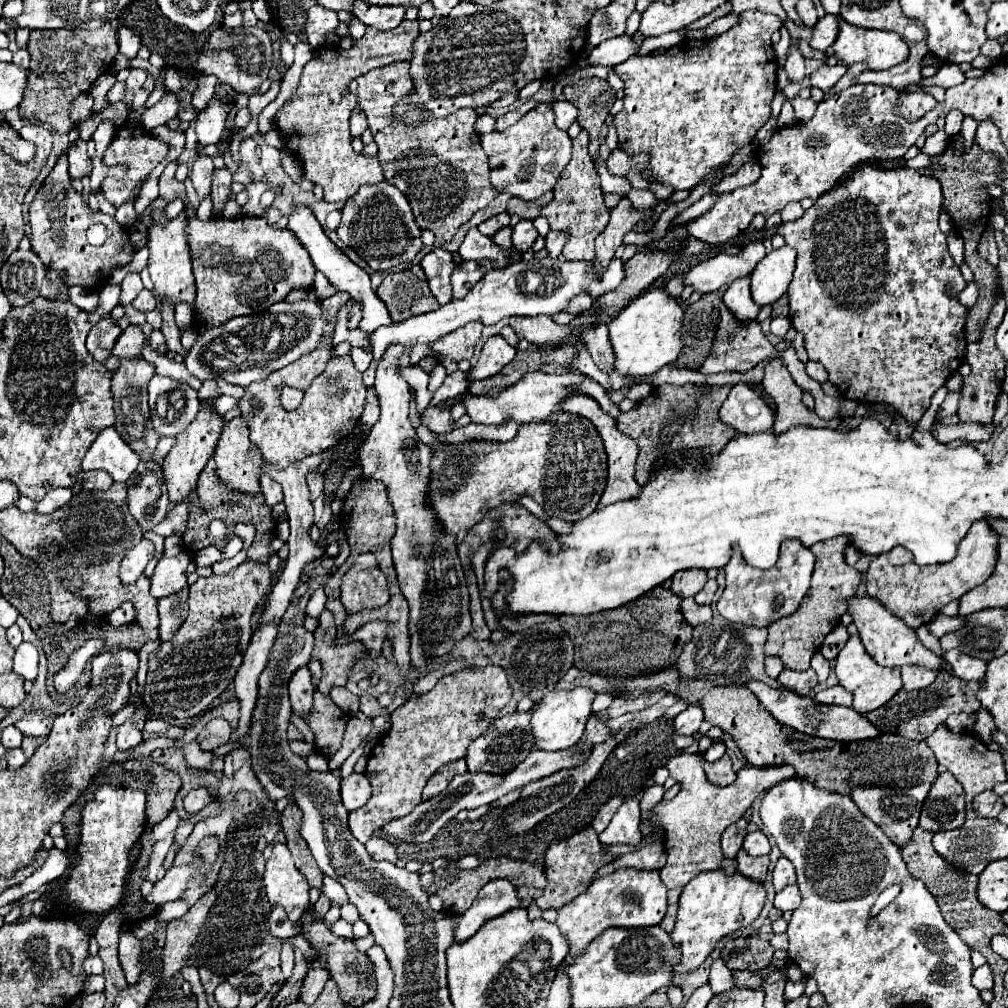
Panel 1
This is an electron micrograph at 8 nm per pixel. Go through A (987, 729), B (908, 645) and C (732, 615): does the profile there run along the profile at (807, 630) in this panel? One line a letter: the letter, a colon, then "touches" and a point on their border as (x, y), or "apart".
A: apart
B: touches (849, 601)
C: touches (805, 593)

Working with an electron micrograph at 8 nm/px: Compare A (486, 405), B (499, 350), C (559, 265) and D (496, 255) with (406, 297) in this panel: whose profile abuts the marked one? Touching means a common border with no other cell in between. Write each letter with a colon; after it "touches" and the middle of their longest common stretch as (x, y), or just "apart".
A: apart
B: apart
C: touches (416, 314)
D: apart

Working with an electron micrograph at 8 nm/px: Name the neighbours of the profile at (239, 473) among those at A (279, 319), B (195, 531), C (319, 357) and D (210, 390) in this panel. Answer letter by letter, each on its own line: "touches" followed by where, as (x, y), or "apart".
A: apart
B: touches (227, 485)
C: touches (250, 440)
D: apart

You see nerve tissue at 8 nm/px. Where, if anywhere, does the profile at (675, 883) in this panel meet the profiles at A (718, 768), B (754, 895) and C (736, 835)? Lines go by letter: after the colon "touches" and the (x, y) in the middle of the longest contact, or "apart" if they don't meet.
A: touches (708, 780)
B: touches (684, 888)
C: touches (721, 835)

